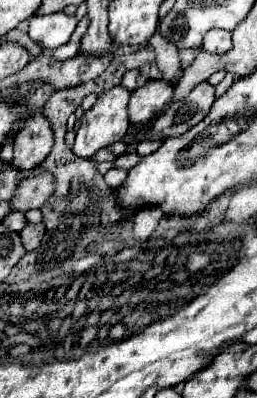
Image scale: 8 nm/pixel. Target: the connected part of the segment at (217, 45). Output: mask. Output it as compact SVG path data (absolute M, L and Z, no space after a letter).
M209 30L203 38L203 50L213 54L227 54L233 48L231 32L227 30Z

